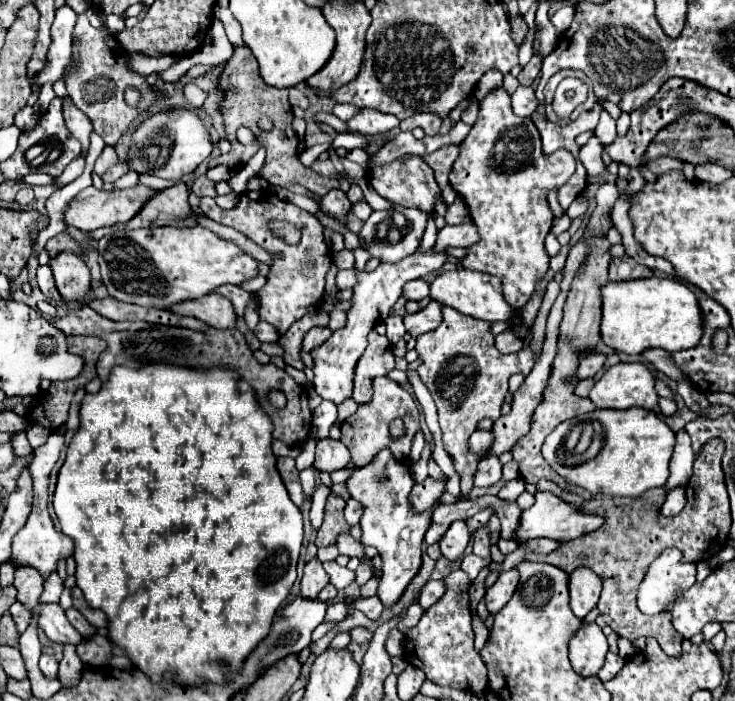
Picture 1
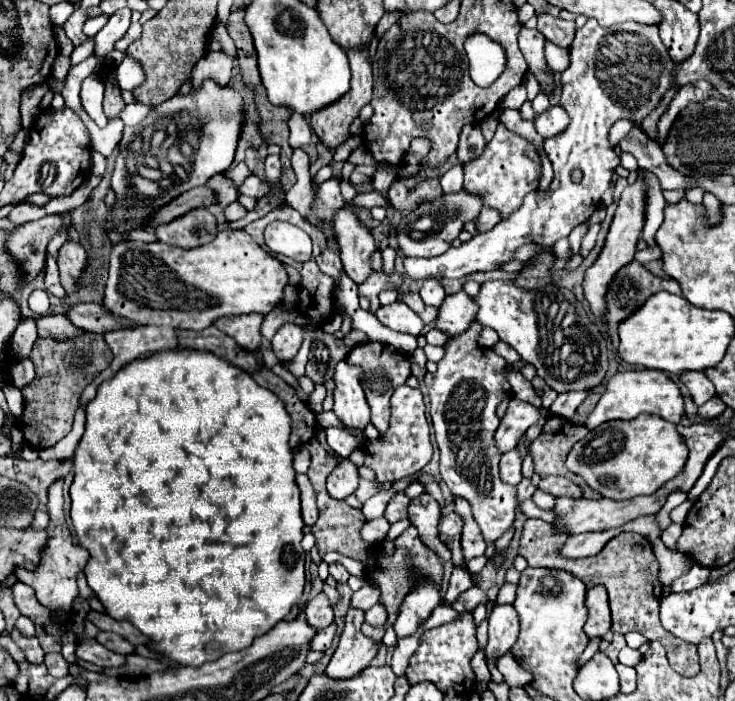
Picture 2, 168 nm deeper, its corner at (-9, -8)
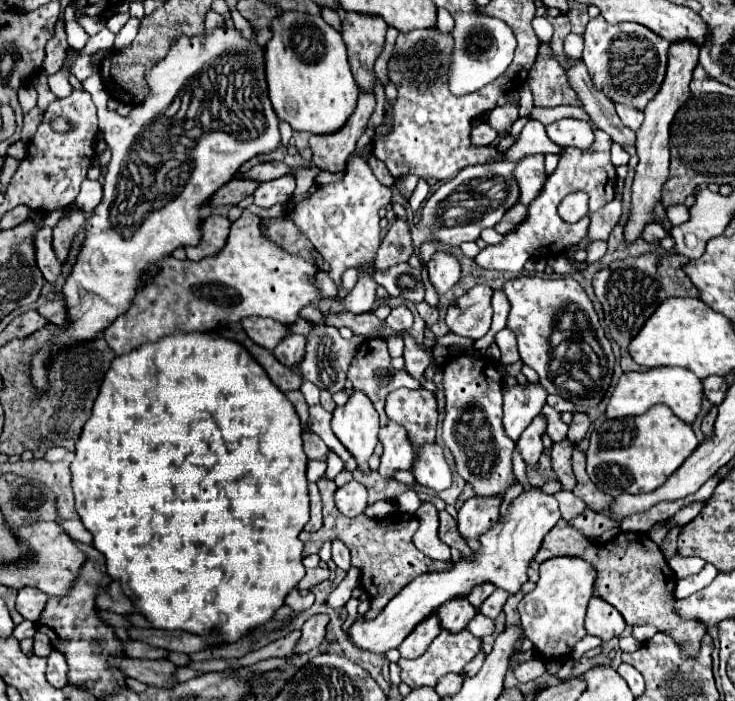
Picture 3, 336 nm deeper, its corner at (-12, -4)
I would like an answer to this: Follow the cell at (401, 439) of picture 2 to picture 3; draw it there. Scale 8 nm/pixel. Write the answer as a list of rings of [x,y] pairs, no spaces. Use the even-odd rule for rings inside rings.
[[[422,387],[392,391],[386,399],[386,415],[406,429],[408,439],[412,439],[412,447],[434,443],[438,407],[432,391]]]

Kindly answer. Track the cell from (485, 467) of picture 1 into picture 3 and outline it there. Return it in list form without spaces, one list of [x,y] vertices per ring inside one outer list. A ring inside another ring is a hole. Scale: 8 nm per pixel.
[[[538,415],[528,427],[526,431],[520,435],[520,439],[516,441],[516,447],[518,447],[518,453],[522,455],[524,463],[526,465],[536,465],[538,463],[538,457],[540,453],[544,451],[542,447],[542,439],[540,435],[546,431],[546,419],[542,415]]]

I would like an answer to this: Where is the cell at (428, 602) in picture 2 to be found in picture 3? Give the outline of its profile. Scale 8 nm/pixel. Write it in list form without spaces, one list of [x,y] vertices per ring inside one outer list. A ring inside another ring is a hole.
[[[438,613],[436,615],[428,615],[428,619],[424,619],[424,623],[418,623],[418,627],[414,627],[414,631],[402,641],[398,651],[402,653],[404,659],[416,659],[428,649],[428,645],[432,643],[432,639],[438,633],[440,633]]]

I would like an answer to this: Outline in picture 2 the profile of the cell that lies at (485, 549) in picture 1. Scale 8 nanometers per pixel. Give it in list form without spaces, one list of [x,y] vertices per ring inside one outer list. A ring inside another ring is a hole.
[[[473,323],[465,335],[453,337],[445,345],[445,357],[437,363],[437,371],[425,375],[425,385],[431,399],[429,411],[435,439],[441,451],[441,477],[453,495],[469,501],[485,541],[493,543],[513,523],[517,507],[517,487],[503,483],[499,477],[501,451],[493,439],[499,427],[497,405],[511,393],[505,379],[511,365],[491,349],[481,349],[477,345],[479,333],[481,325]]]

